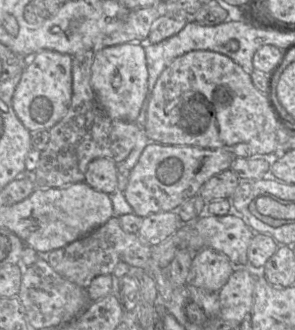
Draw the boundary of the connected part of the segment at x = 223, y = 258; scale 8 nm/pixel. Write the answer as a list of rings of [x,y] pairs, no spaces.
[[[203,248],[194,254],[186,283],[209,292],[218,292],[233,272],[226,255]]]

